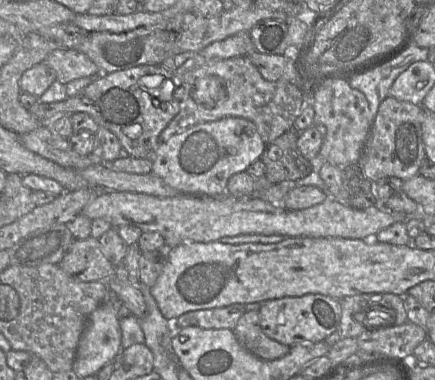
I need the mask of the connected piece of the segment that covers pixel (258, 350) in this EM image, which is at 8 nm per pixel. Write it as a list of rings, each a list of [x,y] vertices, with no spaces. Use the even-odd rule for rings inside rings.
[[[247,311],[232,330],[241,346],[264,361],[285,356],[290,347],[267,337],[260,328],[258,311]]]

